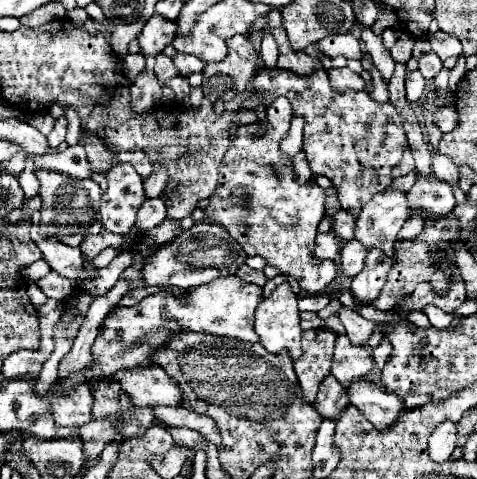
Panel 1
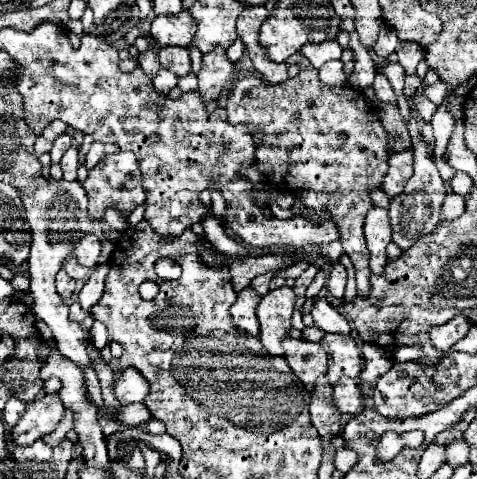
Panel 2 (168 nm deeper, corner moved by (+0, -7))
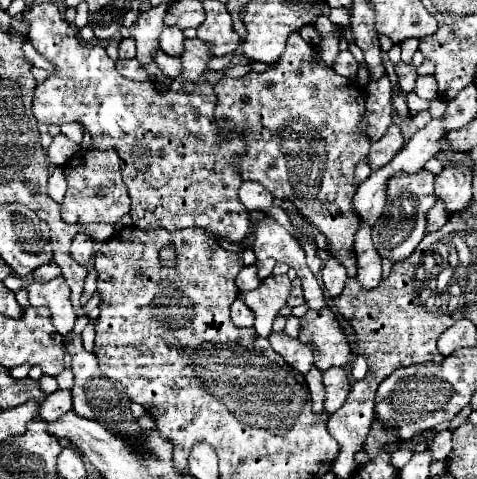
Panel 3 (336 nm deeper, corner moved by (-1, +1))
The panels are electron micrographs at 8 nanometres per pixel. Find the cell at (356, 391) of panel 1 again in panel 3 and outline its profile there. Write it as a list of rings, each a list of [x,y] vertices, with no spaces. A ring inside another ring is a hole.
[[[329,368],[323,372],[323,384],[325,384],[325,412],[333,414],[337,412],[349,394],[349,378],[343,368]]]

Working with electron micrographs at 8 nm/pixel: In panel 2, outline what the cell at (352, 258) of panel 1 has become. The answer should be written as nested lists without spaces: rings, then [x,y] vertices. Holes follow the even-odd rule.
[[[334,264],[332,266],[332,272],[328,276],[328,290],[332,296],[336,298],[342,298],[344,296],[344,288],[346,288],[346,278],[348,278],[348,272],[342,264]]]

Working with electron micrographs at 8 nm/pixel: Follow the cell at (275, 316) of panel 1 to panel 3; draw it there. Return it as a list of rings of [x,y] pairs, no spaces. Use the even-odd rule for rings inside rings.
[[[271,274],[269,278],[261,280],[259,288],[255,288],[251,292],[243,292],[245,304],[255,314],[253,328],[257,330],[259,336],[269,338],[271,324],[273,324],[277,312],[285,306],[289,292],[291,292],[291,280],[287,278],[287,274],[281,274],[281,276]]]

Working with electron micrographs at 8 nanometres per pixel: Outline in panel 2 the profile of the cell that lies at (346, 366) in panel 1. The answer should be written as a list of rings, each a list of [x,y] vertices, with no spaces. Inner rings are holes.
[[[326,334],[322,338],[322,344],[328,342],[328,380],[330,384],[336,384],[342,376],[358,378],[362,372],[362,354],[354,342],[352,336],[336,336]]]

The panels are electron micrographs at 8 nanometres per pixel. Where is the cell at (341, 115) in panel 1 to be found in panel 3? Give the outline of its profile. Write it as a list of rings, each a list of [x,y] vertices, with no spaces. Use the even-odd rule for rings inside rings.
[[[294,32],[287,40],[281,58],[269,70],[261,74],[249,72],[241,80],[223,76],[213,86],[213,92],[217,96],[215,124],[223,130],[239,132],[245,140],[243,158],[233,162],[241,180],[263,184],[265,190],[273,194],[273,198],[291,200],[297,212],[327,238],[329,254],[333,254],[349,270],[349,274],[355,272],[353,236],[357,234],[361,222],[359,216],[351,212],[351,202],[357,190],[353,182],[353,170],[357,162],[367,160],[371,148],[369,138],[359,134],[359,122],[363,122],[363,92],[357,90],[357,84],[325,66],[317,48]]]

